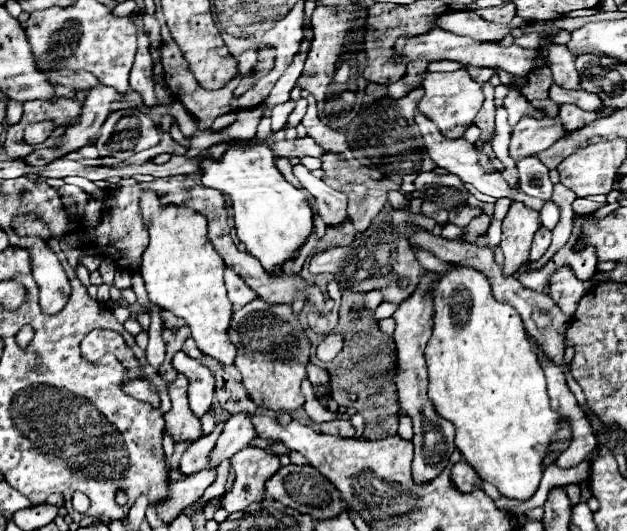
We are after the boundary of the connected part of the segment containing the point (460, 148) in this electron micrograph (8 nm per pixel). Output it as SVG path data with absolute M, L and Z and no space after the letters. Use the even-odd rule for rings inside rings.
M415 108L415 124L417 124L419 130L421 130L421 136L423 136L423 140L425 140L425 148L427 148L427 152L429 152L429 158L431 158L439 168L443 168L443 170L447 170L447 172L451 172L451 174L457 174L465 184L471 184L471 186L473 186L475 190L479 190L481 194L495 196L495 198L507 196L507 198L511 198L512 201L522 202L527 204L527 206L531 206L531 208L535 208L535 210L539 210L539 208L543 206L541 200L531 198L531 196L523 194L521 190L511 190L511 188L507 186L507 182L501 178L499 172L485 172L485 170L477 164L479 154L477 154L477 150L475 150L473 144L465 142L463 138L459 138L459 140L449 140L449 138L445 138L445 136L439 132L439 128L437 128L427 116L423 116L423 114L419 112L419 108Z

